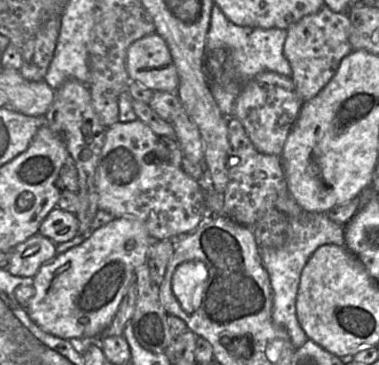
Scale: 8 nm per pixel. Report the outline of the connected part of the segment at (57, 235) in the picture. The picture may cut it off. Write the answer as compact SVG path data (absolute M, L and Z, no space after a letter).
M54 208L42 221L38 234L55 244L70 241L78 235L79 222L75 214Z

